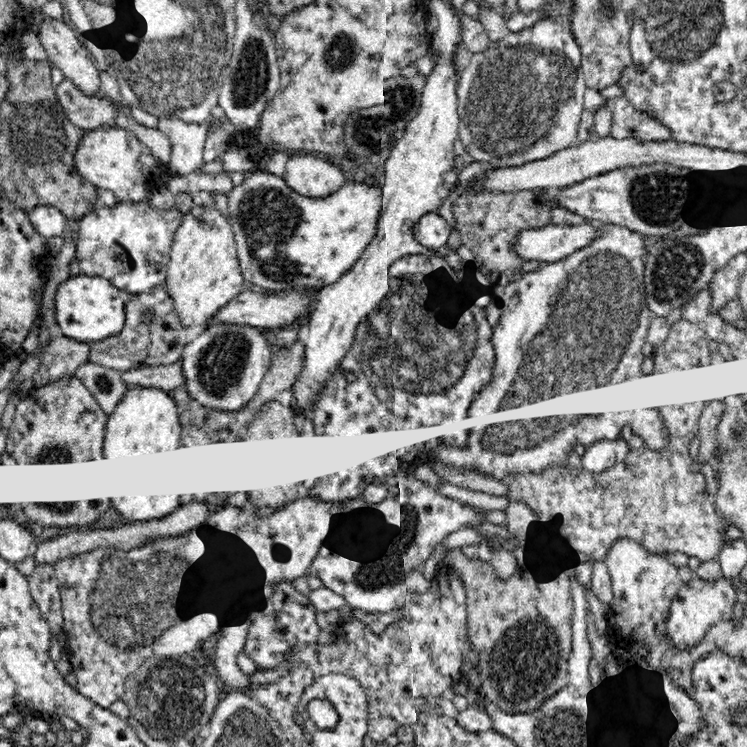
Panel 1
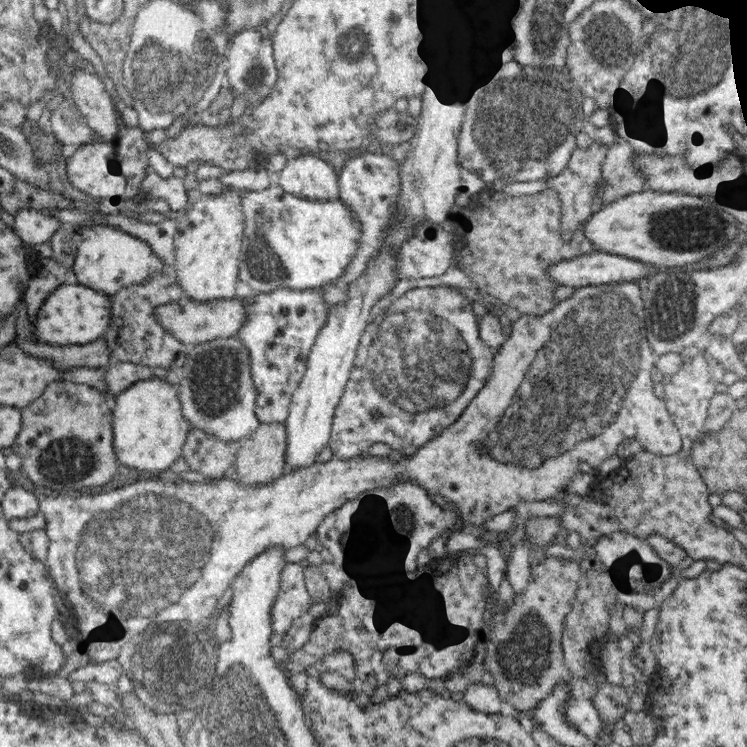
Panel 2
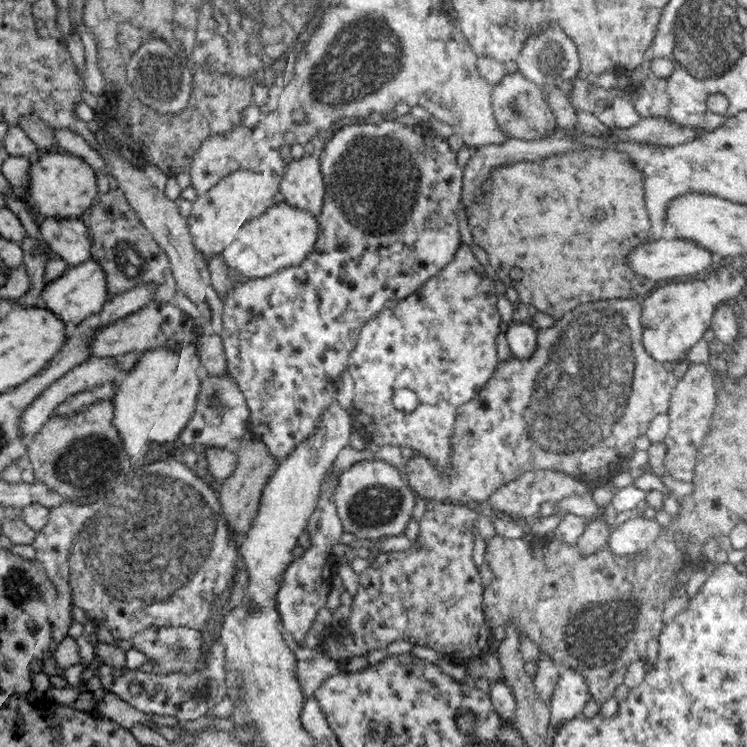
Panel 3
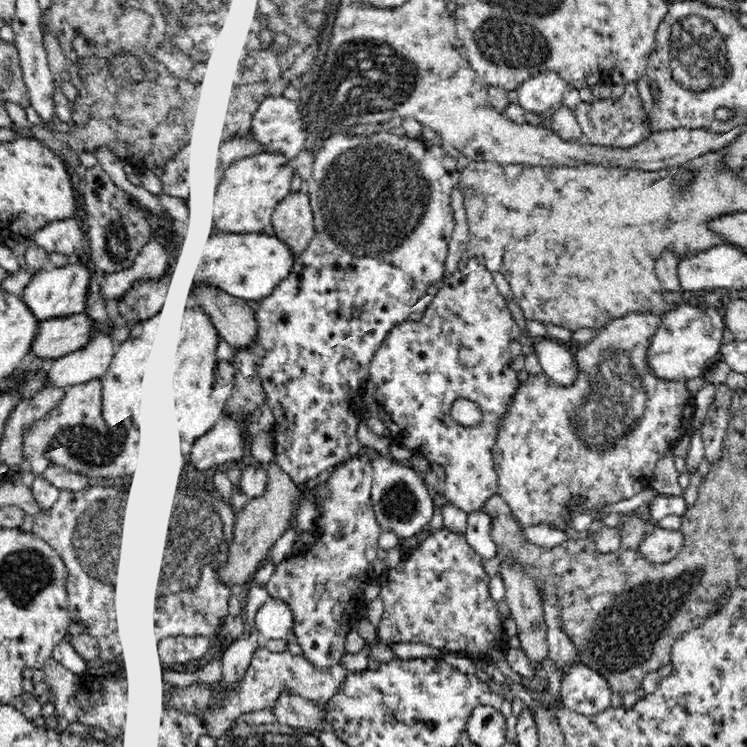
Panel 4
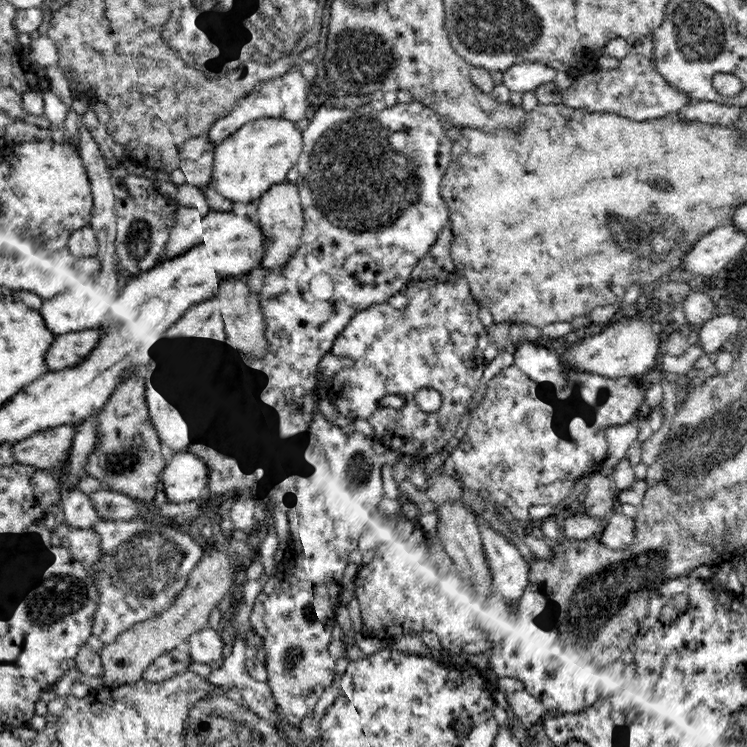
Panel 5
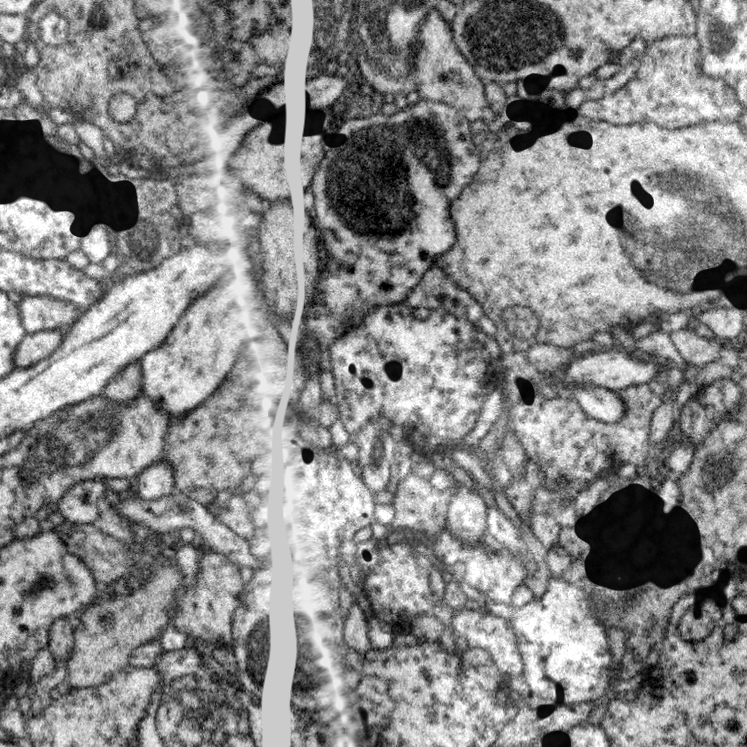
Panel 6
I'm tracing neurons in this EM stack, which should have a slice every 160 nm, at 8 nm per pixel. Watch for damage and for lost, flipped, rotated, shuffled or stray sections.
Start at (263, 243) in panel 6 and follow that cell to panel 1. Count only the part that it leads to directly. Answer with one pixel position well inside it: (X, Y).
(309, 177)

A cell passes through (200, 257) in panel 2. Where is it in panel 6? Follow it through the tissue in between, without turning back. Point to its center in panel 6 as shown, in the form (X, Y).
(273, 158)

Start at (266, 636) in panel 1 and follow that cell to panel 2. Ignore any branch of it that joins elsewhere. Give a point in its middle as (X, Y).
(293, 600)

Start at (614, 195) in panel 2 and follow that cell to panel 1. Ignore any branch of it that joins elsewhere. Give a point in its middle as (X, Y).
(628, 123)

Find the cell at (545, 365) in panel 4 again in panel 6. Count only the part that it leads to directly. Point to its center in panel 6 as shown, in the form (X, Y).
(603, 404)

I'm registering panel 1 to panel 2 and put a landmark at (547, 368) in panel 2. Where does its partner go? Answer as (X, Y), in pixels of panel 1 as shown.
(545, 343)

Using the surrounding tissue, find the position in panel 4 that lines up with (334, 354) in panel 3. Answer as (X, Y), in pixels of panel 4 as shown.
(353, 362)

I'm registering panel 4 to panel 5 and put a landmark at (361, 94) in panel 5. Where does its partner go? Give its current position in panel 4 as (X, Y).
(374, 117)

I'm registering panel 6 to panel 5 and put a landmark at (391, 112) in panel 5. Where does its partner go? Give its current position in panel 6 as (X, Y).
(407, 121)

